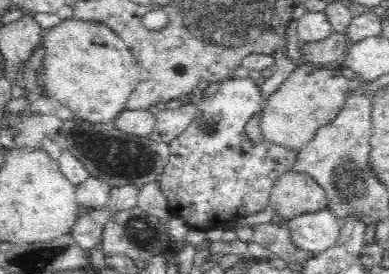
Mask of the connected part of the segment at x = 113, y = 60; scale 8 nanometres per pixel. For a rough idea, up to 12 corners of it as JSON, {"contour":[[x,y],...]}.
{"contour":[[74,17],[40,45],[48,95],[113,123],[138,60],[100,21]]}

